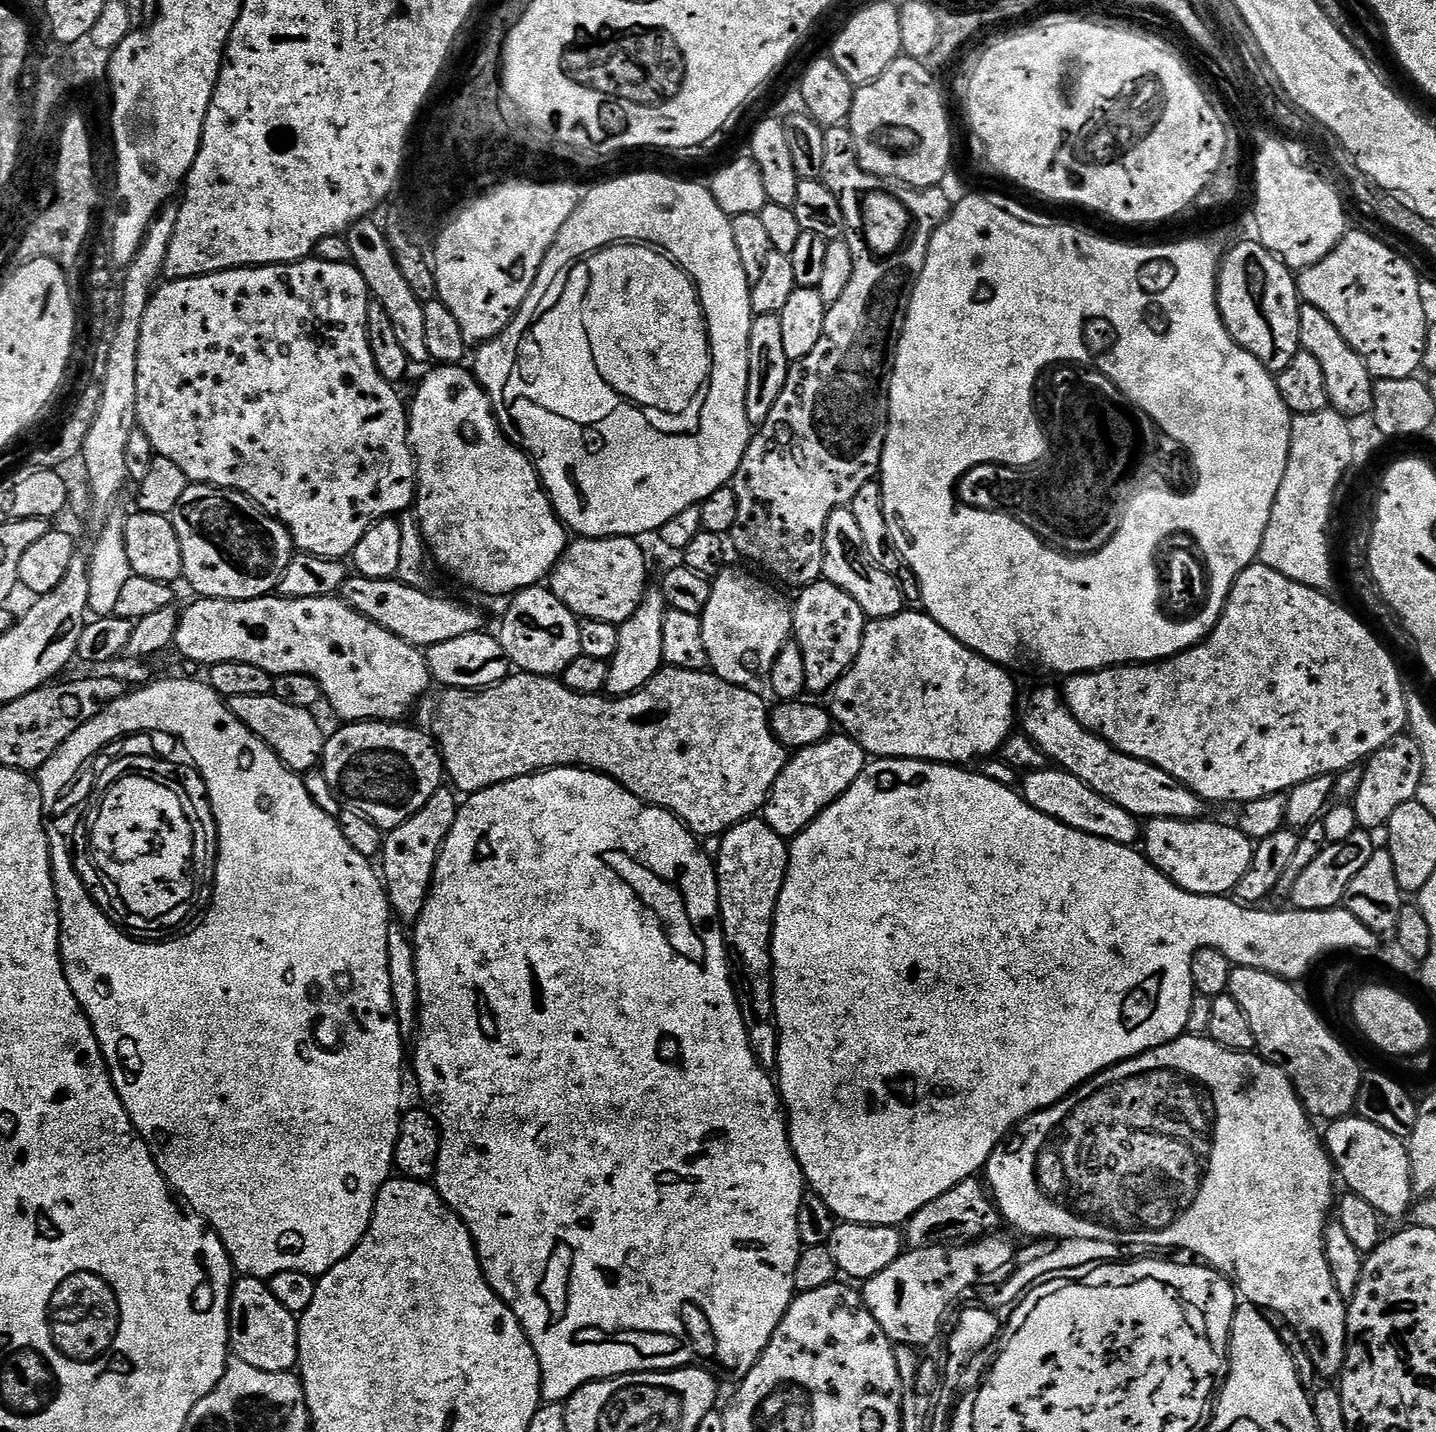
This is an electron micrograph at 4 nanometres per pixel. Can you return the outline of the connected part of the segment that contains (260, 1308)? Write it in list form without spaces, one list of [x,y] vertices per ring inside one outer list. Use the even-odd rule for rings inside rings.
[[[240,1276],[232,1285],[232,1299],[228,1302],[228,1343],[231,1351],[242,1362],[250,1362],[258,1370],[291,1372],[297,1367],[298,1334],[297,1317],[268,1289],[267,1283],[254,1276]]]

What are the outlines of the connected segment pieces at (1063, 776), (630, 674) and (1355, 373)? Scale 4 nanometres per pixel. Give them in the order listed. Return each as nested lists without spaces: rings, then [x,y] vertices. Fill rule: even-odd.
[[[1049,766],[1037,772],[1027,773],[1023,780],[1022,795],[1024,801],[1034,810],[1038,810],[1074,830],[1110,842],[1132,846],[1141,839],[1142,824],[1134,814],[1130,814],[1126,810],[1122,810],[1122,806],[1102,798],[1102,794],[1090,790],[1090,786],[1086,786],[1086,782],[1074,778],[1074,774],[1055,766]]]
[[[645,591],[644,600],[640,608],[630,614],[630,618],[619,625],[618,650],[608,666],[607,695],[613,698],[629,696],[640,688],[645,688],[659,674],[660,669],[665,667],[663,656],[663,620],[668,612],[668,603],[664,600],[663,591]]]
[[[1301,303],[1298,334],[1301,349],[1314,354],[1314,358],[1318,358],[1318,366],[1322,366],[1322,375],[1326,378],[1326,394],[1331,408],[1349,418],[1367,417],[1372,410],[1374,378],[1370,374],[1368,363],[1352,349],[1346,338],[1342,338],[1342,334],[1338,334],[1338,326],[1334,326],[1334,322],[1330,322],[1330,318],[1322,314],[1322,310]]]

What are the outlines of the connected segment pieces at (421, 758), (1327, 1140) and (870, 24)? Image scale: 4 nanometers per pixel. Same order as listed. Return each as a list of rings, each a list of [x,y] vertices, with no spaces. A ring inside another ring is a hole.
[[[365,720],[363,722],[348,722],[336,733],[329,735],[324,741],[324,758],[322,771],[326,782],[330,782],[332,789],[341,801],[347,802],[356,811],[370,818],[382,829],[400,828],[426,802],[430,802],[432,795],[442,787],[445,779],[444,761],[439,747],[427,731],[419,732],[416,728],[407,728],[404,722],[377,722]]]
[[[1355,1114],[1331,1121],[1327,1128],[1328,1133],[1325,1131],[1322,1136],[1326,1152],[1329,1157],[1332,1155],[1341,1178],[1348,1183],[1347,1191],[1366,1198],[1366,1202],[1377,1208],[1384,1218],[1400,1216],[1408,1207],[1408,1211],[1413,1207],[1409,1145],[1401,1137],[1390,1134],[1390,1130],[1382,1130],[1382,1126],[1374,1126],[1374,1122],[1366,1122]]]
[[[868,4],[848,20],[848,25],[836,36],[830,55],[832,61],[850,78],[853,86],[874,82],[901,55],[902,29],[898,27],[899,7],[892,4]]]

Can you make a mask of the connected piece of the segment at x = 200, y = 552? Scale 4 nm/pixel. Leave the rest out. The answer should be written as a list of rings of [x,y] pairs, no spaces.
[[[189,483],[186,494],[182,494],[182,502],[178,502],[170,519],[182,546],[183,579],[188,580],[197,597],[210,600],[257,600],[279,589],[282,574],[286,566],[290,566],[294,555],[292,536],[282,521],[275,520],[246,494],[209,484]]]

